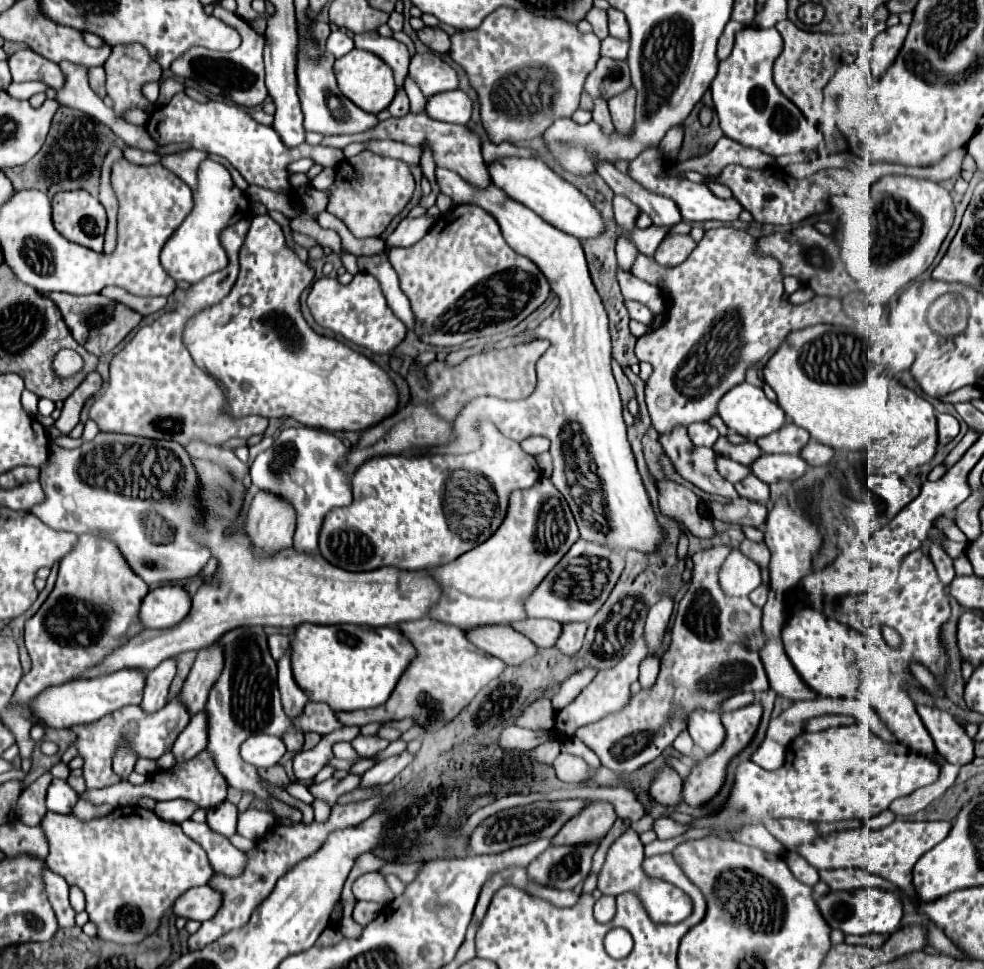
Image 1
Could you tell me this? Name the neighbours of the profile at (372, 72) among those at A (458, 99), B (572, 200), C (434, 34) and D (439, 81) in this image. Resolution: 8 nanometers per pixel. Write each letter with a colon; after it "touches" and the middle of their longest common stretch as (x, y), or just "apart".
A: apart
B: apart
C: apart
D: apart

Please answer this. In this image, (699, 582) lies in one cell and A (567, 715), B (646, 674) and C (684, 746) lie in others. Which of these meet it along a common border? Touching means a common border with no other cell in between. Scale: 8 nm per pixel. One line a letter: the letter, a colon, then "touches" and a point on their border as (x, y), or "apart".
A: touches (607, 715)
B: touches (656, 678)
C: touches (677, 735)

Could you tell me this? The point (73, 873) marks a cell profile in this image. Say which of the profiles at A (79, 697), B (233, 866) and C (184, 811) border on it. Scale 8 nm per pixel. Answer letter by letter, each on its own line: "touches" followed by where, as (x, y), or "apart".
A: apart
B: touches (201, 847)
C: touches (165, 819)

